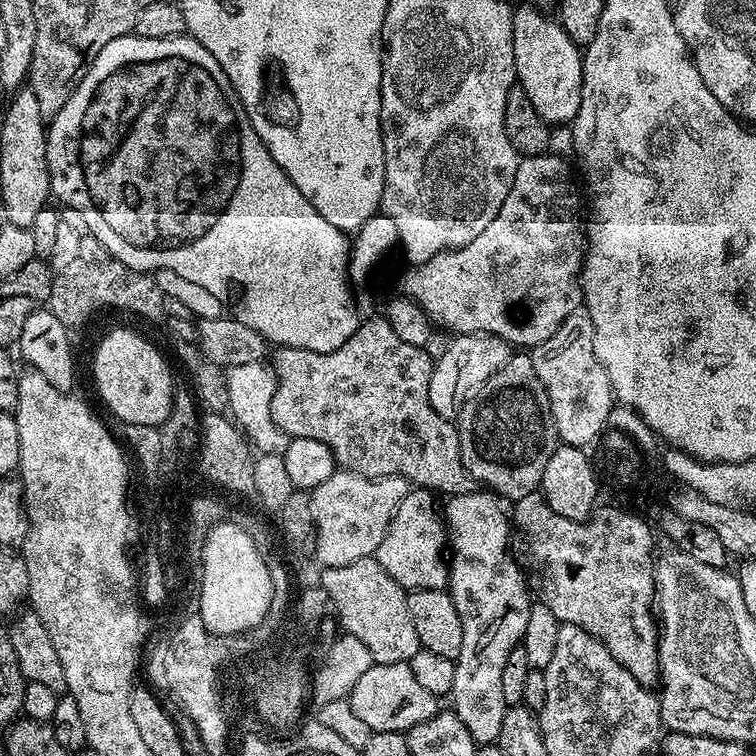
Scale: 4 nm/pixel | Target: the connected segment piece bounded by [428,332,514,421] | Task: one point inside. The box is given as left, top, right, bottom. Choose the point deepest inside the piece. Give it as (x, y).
(458, 375)

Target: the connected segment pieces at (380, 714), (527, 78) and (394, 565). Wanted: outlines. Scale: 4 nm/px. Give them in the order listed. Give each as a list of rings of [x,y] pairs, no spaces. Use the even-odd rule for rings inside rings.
[[[373,663],[370,670],[366,670],[366,674],[362,674],[362,678],[358,678],[354,690],[346,698],[350,702],[350,706],[354,706],[358,719],[366,722],[366,726],[370,726],[372,733],[374,732],[399,732],[406,734],[414,726],[418,726],[418,722],[426,722],[426,718],[434,718],[436,712],[441,711],[441,701],[434,694],[430,694],[430,690],[425,690],[420,683],[414,679],[414,670],[410,670],[407,664],[377,664]]]
[[[528,2],[517,7],[512,14],[514,30],[514,66],[518,87],[526,90],[526,98],[538,110],[549,126],[568,126],[582,106],[582,74],[584,58],[581,45],[576,44],[566,34],[566,30],[551,15]]]
[[[413,487],[406,494],[406,498],[402,498],[402,502],[398,502],[398,510],[394,514],[382,542],[378,542],[376,561],[382,566],[382,570],[386,570],[386,574],[390,574],[390,578],[394,578],[394,582],[398,582],[398,586],[402,586],[406,590],[418,588],[422,590],[447,589],[446,525],[441,509],[438,507],[438,500],[437,504],[436,500],[437,497],[428,489]]]

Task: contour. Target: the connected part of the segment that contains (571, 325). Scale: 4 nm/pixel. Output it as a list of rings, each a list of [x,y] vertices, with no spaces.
[[[581,310],[570,314],[570,318],[554,330],[553,336],[531,349],[530,355],[534,362],[534,374],[538,374],[538,382],[542,382],[550,402],[557,437],[575,448],[584,448],[591,440],[599,441],[609,427],[614,393],[610,378],[602,362],[598,362],[598,354],[594,350],[594,326],[588,313]]]

